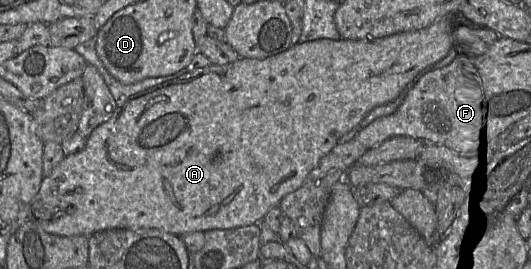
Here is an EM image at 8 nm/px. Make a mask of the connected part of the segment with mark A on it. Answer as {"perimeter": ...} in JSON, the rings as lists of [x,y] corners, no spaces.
{"perimeter":[[[442,18],[437,20],[432,25],[414,31],[401,32],[393,35],[389,35],[383,38],[374,40],[351,40],[340,38],[338,40],[322,38],[311,41],[306,41],[303,43],[292,44],[287,50],[280,52],[278,54],[257,59],[257,58],[239,58],[238,60],[223,64],[223,65],[211,65],[198,68],[192,71],[169,80],[167,82],[161,83],[159,85],[150,87],[143,90],[133,96],[131,96],[123,106],[116,109],[113,116],[106,122],[95,128],[89,137],[86,139],[84,148],[72,155],[65,156],[61,162],[52,170],[50,175],[43,178],[41,182],[40,189],[37,195],[34,197],[31,204],[31,218],[29,220],[34,221],[38,226],[40,226],[45,232],[57,236],[71,237],[71,236],[86,236],[89,237],[94,233],[112,230],[112,229],[127,229],[127,230],[141,230],[141,229],[158,229],[160,231],[176,235],[183,236],[185,234],[190,234],[193,232],[206,232],[209,230],[224,230],[224,229],[234,229],[244,226],[249,226],[253,224],[259,224],[264,221],[263,218],[266,213],[273,207],[279,206],[280,201],[287,194],[297,190],[305,181],[307,175],[318,165],[320,159],[328,154],[333,147],[338,144],[339,138],[345,133],[351,131],[358,127],[360,121],[369,113],[372,109],[377,106],[394,101],[400,95],[416,82],[424,73],[429,71],[427,68],[433,66],[434,64],[440,62],[445,58],[445,51],[452,51],[455,39],[457,37],[458,26],[451,20],[447,18]]]}

